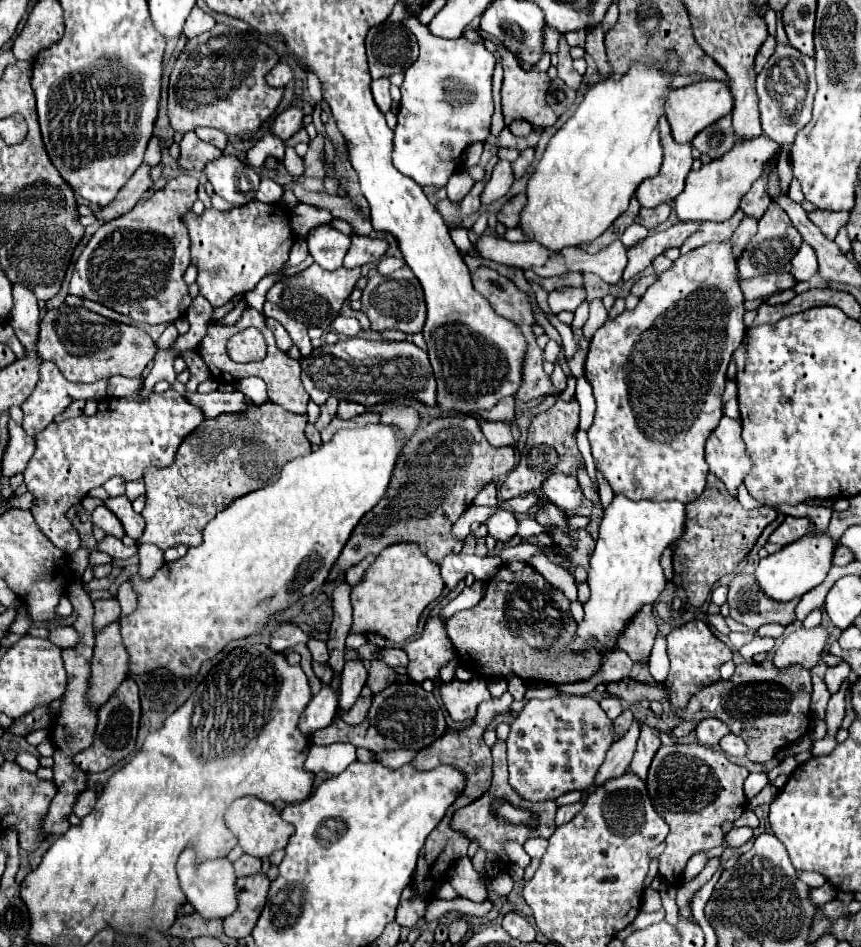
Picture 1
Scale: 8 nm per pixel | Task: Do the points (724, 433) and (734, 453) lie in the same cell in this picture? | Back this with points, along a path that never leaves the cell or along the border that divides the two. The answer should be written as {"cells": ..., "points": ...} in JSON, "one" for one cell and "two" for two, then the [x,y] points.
{"cells":"one","points":[[727,443]]}

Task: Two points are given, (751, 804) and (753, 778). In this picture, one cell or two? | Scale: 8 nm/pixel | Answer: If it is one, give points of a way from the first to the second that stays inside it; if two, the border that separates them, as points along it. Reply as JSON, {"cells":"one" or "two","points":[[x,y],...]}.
{"cells":"two","points":[[746,798],[753,798],[770,783]]}

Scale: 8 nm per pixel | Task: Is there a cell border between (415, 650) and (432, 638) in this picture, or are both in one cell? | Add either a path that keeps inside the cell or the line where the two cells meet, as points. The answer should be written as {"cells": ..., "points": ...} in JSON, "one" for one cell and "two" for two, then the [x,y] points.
{"cells":"one","points":[[422,645]]}

